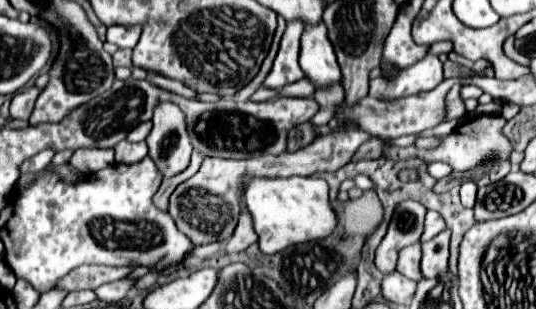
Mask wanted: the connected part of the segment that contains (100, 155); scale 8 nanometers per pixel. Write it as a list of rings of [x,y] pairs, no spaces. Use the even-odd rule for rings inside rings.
[[[79,148],[73,152],[69,164],[83,172],[83,174],[93,174],[101,168],[107,168],[111,166],[115,160],[113,160],[113,150],[87,150],[87,148]]]

